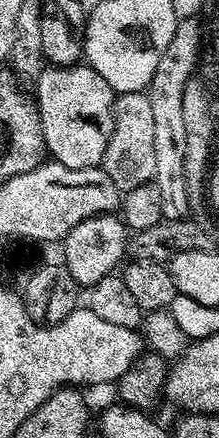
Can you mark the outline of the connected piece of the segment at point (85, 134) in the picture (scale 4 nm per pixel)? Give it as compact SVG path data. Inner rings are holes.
M88 63L54 65L36 74L35 104L48 156L63 167L95 169L100 166L107 149L109 132L113 130L115 91Z

